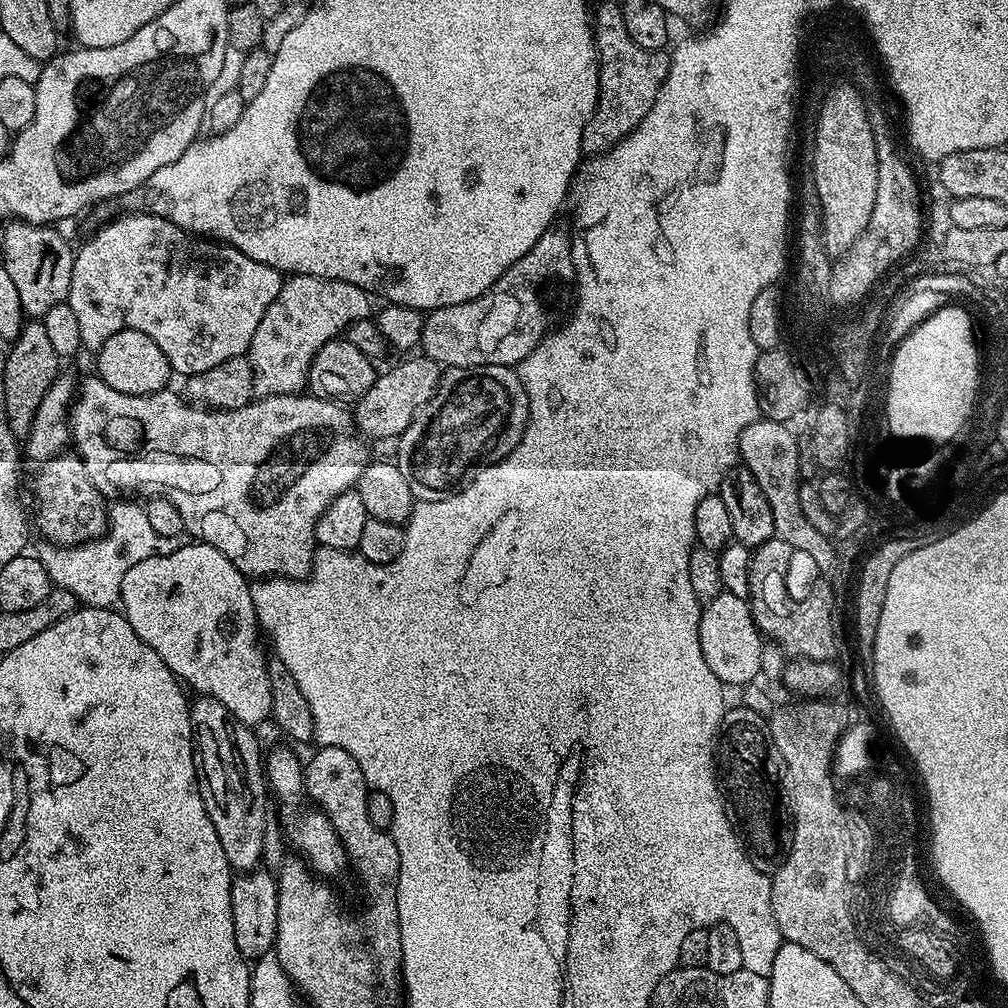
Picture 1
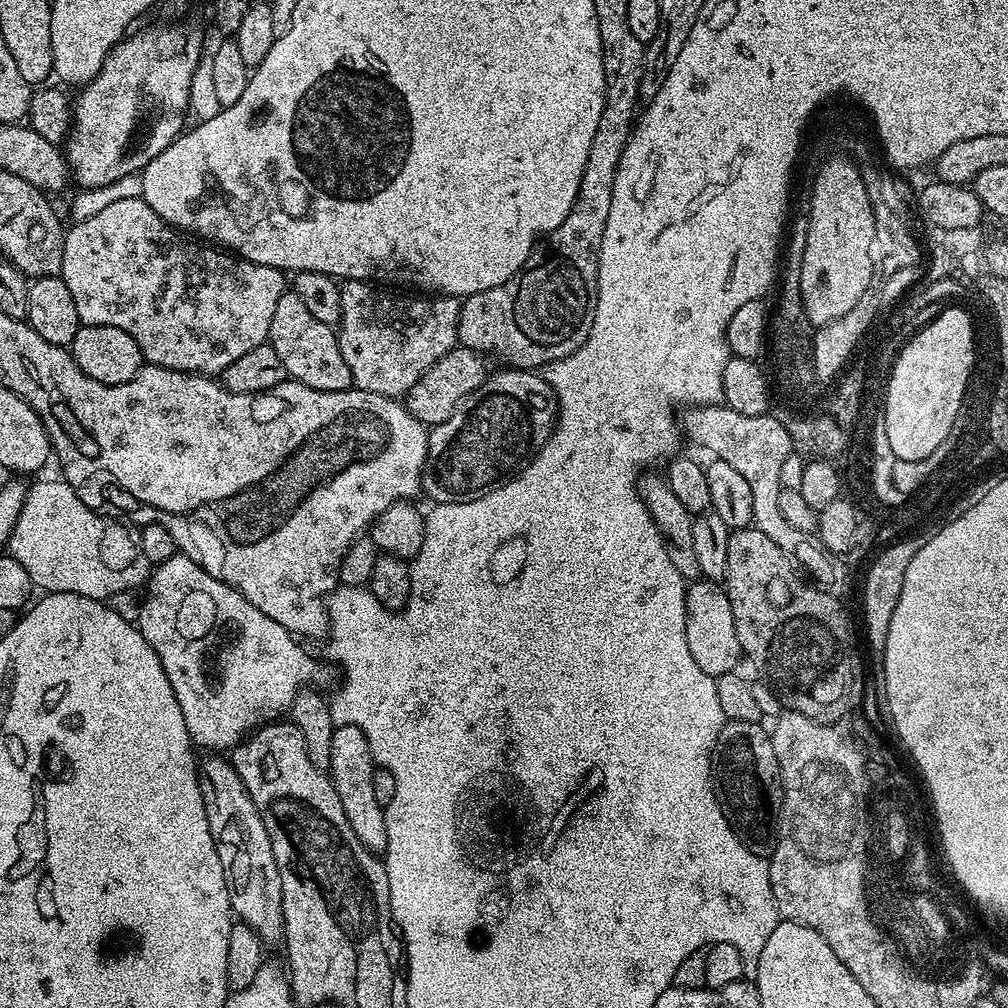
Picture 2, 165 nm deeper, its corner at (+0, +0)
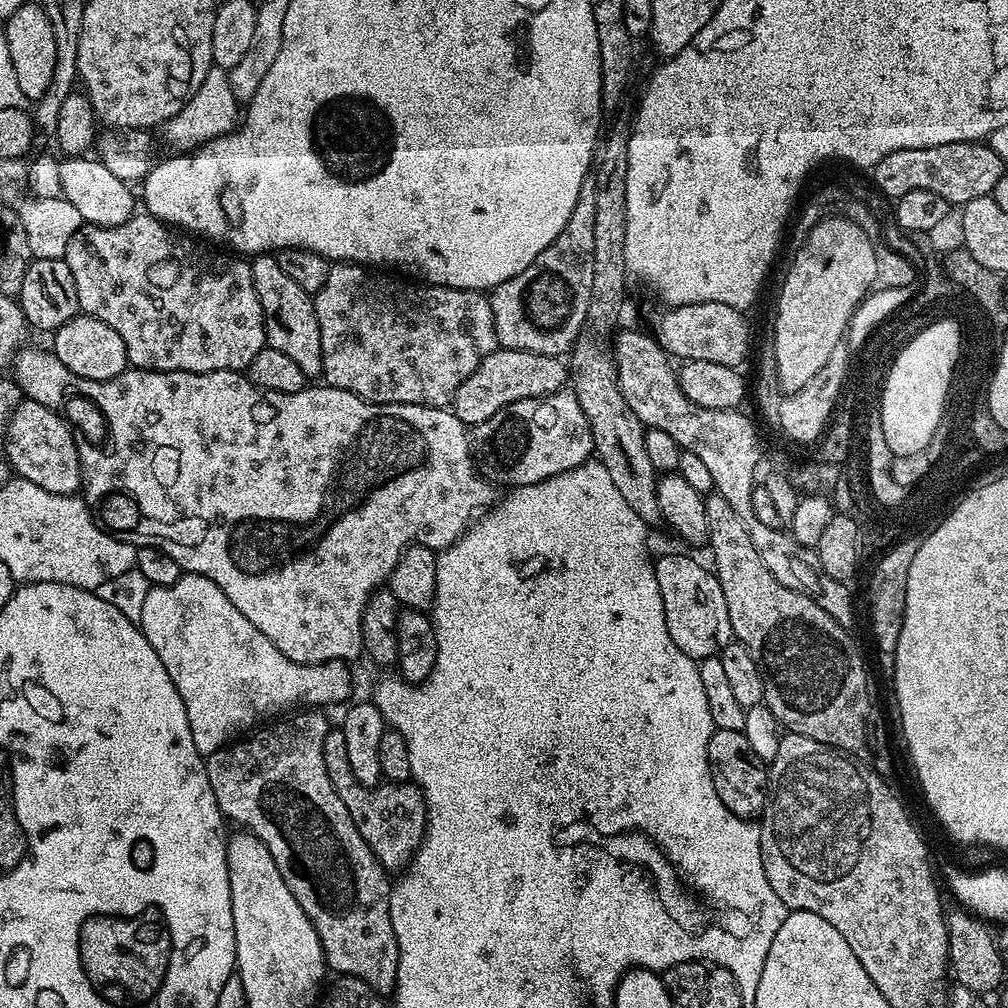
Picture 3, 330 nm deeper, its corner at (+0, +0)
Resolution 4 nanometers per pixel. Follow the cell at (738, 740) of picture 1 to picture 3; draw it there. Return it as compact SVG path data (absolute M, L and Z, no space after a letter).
M715 729L708 743L708 773L712 776L718 798L743 820L759 817L768 804L770 768L758 754L754 754L744 731Z

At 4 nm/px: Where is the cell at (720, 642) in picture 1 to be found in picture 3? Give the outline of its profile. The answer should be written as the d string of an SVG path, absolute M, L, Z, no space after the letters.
M664 556L655 561L656 581L662 594L662 606L666 614L666 630L674 638L674 646L694 661L708 656L720 656L734 637L730 626L730 614L726 611L726 594L718 582L715 571L703 568L688 556Z

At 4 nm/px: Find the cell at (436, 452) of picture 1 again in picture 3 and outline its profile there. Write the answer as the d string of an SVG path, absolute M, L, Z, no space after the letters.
M572 390L510 402L486 422L475 425L470 436L473 441L484 443L482 472L496 486L537 484L585 464L594 452L591 424Z

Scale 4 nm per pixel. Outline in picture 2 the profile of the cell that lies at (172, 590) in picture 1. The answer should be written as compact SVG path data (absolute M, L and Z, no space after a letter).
M177 554L171 556L166 562L155 565L154 571L147 581L147 588L148 593L144 596L144 605L140 608L138 627L142 638L146 638L146 642L150 642L150 646L154 650L154 654L158 654L158 662L162 662L162 670L166 674L166 678L170 678L170 686L174 690L174 698L178 698L178 706L182 706L182 718L186 718L186 730L197 749L231 749L249 734L255 732L257 728L279 721L283 717L280 715L283 712L285 715L291 709L297 694L305 686L313 683L311 680L316 676L316 660L310 653L304 652L303 646L300 645L303 643L298 642L297 637L286 630L286 626L278 626L278 622L274 622L274 618L266 618L266 614L262 614L262 610L258 610L258 606L254 606L254 602L247 600L241 592L234 590L226 582L215 580L210 574L206 574L206 570L202 570L202 566L195 564L189 556Z

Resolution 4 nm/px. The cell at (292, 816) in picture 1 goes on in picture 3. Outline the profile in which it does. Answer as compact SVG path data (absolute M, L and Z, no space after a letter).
M297 711L272 722L277 724L269 728L256 730L261 732L248 734L253 736L245 735L210 753L206 757L210 790L214 790L220 813L241 829L253 832L262 846L270 850L270 858L274 858L274 866L278 874L282 874L282 882L290 886L290 894L294 894L298 906L302 906L306 918L310 918L314 930L318 932L325 965L331 971L333 968L333 973L366 982L374 991L388 998L396 990L400 961L388 909L392 884L388 880L389 873L376 861L362 834L358 834L358 826L354 826L350 810L346 810L346 805L342 798L338 798L330 782L330 774L326 774L326 762L322 762L322 742L328 733L330 721L320 712L323 711Z

